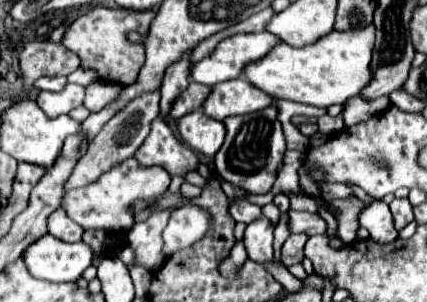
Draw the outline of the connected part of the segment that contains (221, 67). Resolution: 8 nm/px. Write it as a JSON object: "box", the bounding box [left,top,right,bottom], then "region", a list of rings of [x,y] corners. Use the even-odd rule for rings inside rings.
{"box":[192,33,280,85],"region":[[[252,33],[252,35],[232,35],[218,43],[218,47],[198,61],[192,67],[192,79],[204,85],[238,79],[244,75],[244,67],[262,59],[272,47],[276,47],[280,39],[272,33]]]}

